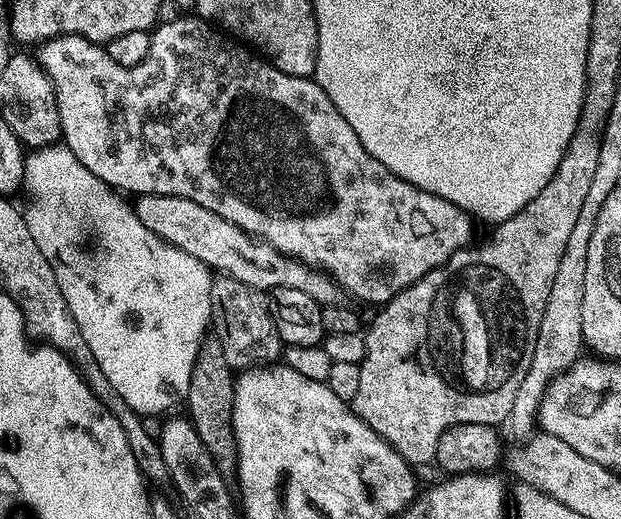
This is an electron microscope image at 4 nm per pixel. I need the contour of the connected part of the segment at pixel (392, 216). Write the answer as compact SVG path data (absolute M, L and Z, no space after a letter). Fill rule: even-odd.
M182 16L170 22L161 22L152 31L148 56L135 67L117 64L108 55L104 45L78 34L60 34L57 38L46 38L40 43L41 51L36 51L35 57L55 88L63 144L77 157L79 164L87 168L87 172L99 176L99 180L126 195L166 194L195 200L195 204L211 208L211 212L223 216L223 220L231 220L231 224L243 228L262 242L269 242L281 253L298 258L306 264L318 264L326 271L332 272L342 287L350 286L359 297L366 298L369 302L377 302L376 304L390 302L399 291L415 284L427 272L439 268L456 250L470 245L469 237L473 234L474 219L455 204L419 189L406 178L391 172L391 168L379 164L379 160L375 160L375 156L371 156L371 152L363 148L359 136L355 136L355 128L347 124L339 108L331 104L327 92L323 92L316 80L312 77L291 76L275 68L272 62L258 56L248 45L238 44L216 25L200 16L192 17Z

